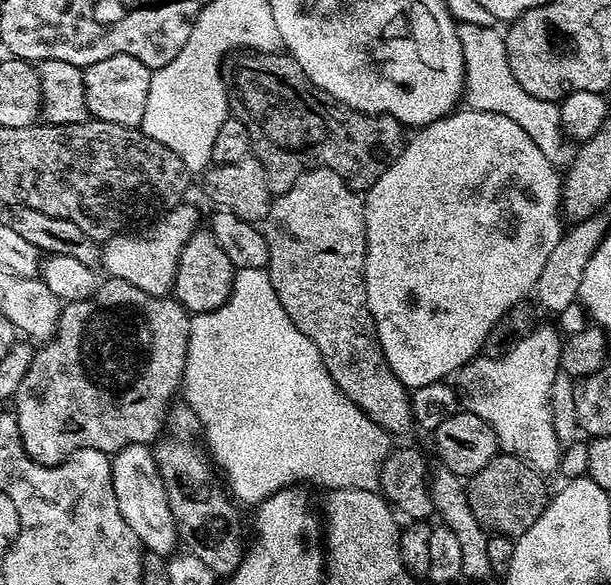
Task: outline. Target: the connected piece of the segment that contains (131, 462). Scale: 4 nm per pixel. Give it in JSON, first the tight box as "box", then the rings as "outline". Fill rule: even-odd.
{"box":[111,444,177,556],"outline":[[[148,444],[129,445],[125,449],[114,452],[111,459],[111,480],[113,493],[117,493],[117,509],[121,509],[121,517],[125,517],[125,525],[137,533],[140,544],[150,554],[170,556],[177,547],[175,522],[169,509],[167,494],[155,464],[154,450]]]}

